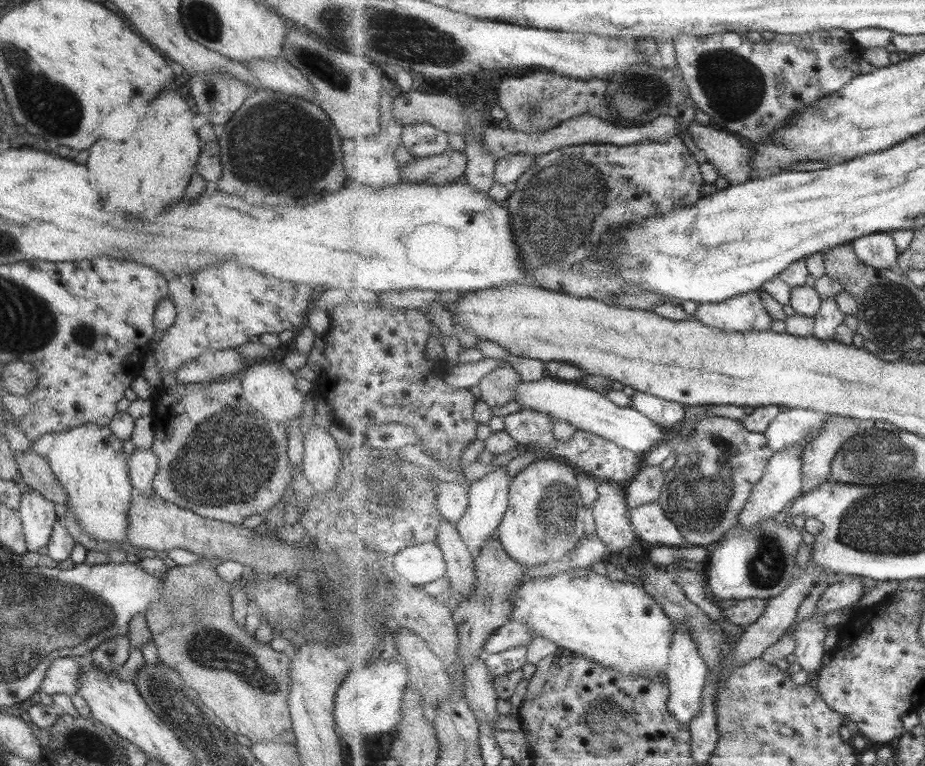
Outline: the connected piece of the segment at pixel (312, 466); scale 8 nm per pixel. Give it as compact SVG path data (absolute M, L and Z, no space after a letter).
M312 423L303 436L303 473L313 490L326 492L337 484L343 450L328 429Z

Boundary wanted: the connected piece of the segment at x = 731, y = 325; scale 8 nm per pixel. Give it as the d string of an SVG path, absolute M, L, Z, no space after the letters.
M750 292L718 304L699 305L694 317L708 327L724 331L768 331L775 318L765 307L761 292Z

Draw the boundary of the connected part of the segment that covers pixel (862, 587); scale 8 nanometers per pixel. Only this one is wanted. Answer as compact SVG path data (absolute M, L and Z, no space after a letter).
M846 575L842 581L833 583L817 604L818 611L832 612L856 605L869 589L863 576Z

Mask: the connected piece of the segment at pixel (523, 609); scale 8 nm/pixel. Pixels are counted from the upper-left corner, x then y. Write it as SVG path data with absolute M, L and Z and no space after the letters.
M570 570L553 577L530 577L520 590L512 596L514 612L511 620L529 624L533 636L543 636L560 646L560 651L590 658L592 661L634 676L667 676L670 666L671 646L675 633L675 622L654 596L638 582L614 581L610 576L594 570Z

